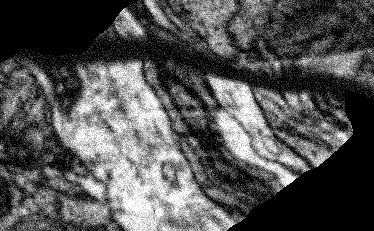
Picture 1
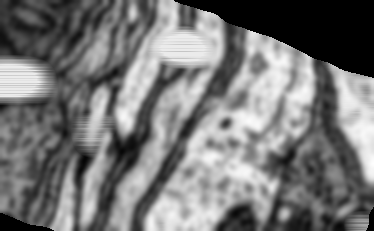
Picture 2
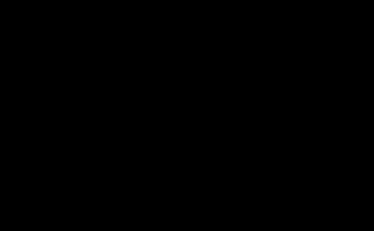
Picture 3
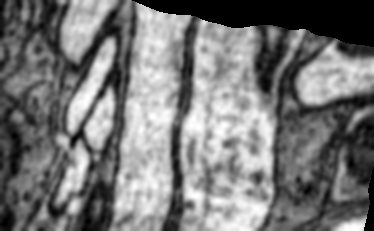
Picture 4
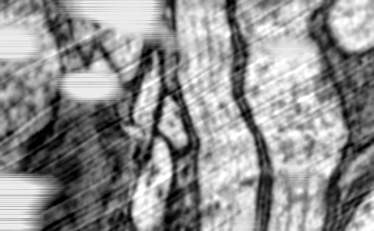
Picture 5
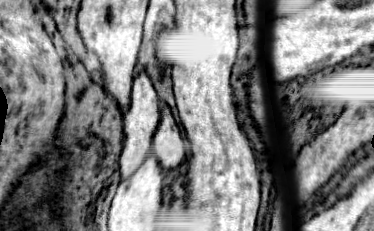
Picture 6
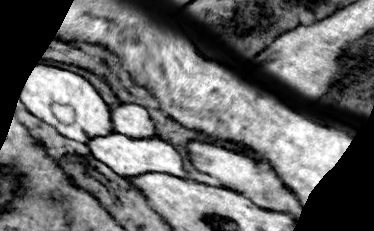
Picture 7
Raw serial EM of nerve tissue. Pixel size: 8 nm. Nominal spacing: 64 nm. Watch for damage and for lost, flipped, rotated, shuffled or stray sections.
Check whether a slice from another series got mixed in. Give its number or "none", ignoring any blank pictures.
none

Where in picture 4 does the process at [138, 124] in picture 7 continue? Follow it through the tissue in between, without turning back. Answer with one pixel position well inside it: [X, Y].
[97, 129]

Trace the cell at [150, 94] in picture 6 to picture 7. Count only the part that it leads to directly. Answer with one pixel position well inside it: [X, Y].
[129, 156]

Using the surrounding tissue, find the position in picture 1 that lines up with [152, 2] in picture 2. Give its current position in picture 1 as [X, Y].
[296, 143]

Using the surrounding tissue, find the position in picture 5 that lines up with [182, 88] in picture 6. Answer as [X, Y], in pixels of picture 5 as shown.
[188, 88]

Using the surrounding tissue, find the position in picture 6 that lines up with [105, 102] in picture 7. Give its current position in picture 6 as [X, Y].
[162, 189]

